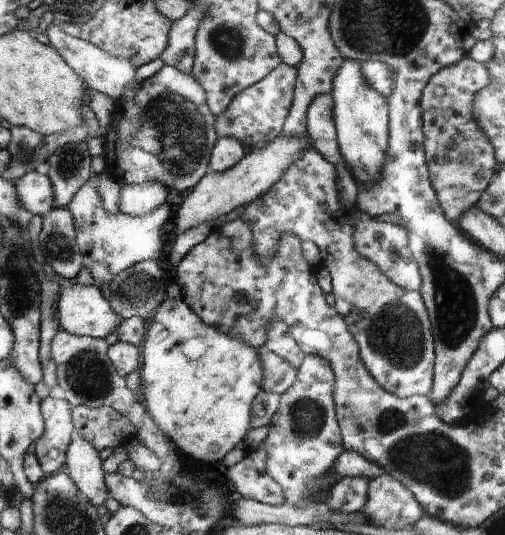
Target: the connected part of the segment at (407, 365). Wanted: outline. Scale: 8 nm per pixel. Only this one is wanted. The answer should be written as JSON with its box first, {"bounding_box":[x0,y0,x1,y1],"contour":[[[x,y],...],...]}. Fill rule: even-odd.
{"bounding_box":[240,147,435,398],"contour":[[[312,147],[307,148],[305,152],[301,152],[301,156],[297,156],[297,160],[293,164],[289,164],[289,170],[285,172],[284,178],[280,180],[267,194],[259,196],[255,202],[247,204],[241,212],[240,219],[247,220],[251,222],[253,226],[253,240],[256,241],[257,256],[261,258],[261,262],[269,260],[273,256],[274,248],[277,248],[277,240],[281,234],[295,234],[297,238],[313,242],[317,246],[317,249],[320,250],[322,265],[330,273],[332,279],[332,294],[335,296],[336,302],[334,308],[344,317],[345,322],[349,326],[353,337],[356,338],[357,345],[360,346],[360,356],[361,361],[364,362],[365,368],[369,370],[369,373],[379,382],[381,388],[387,389],[388,392],[399,396],[400,398],[406,398],[412,395],[422,395],[428,397],[431,388],[433,387],[433,360],[435,360],[435,354],[433,354],[433,336],[431,332],[431,322],[429,322],[428,312],[426,310],[425,304],[422,300],[421,294],[419,291],[410,291],[401,288],[393,284],[389,278],[385,278],[384,272],[380,271],[380,268],[377,268],[377,265],[373,264],[371,260],[360,256],[357,252],[356,244],[353,244],[353,220],[351,220],[350,214],[352,209],[347,208],[341,204],[339,200],[339,192],[337,190],[337,183],[339,182],[338,174],[336,172],[336,167],[332,164],[331,161],[325,160],[323,156],[317,150]]]}

